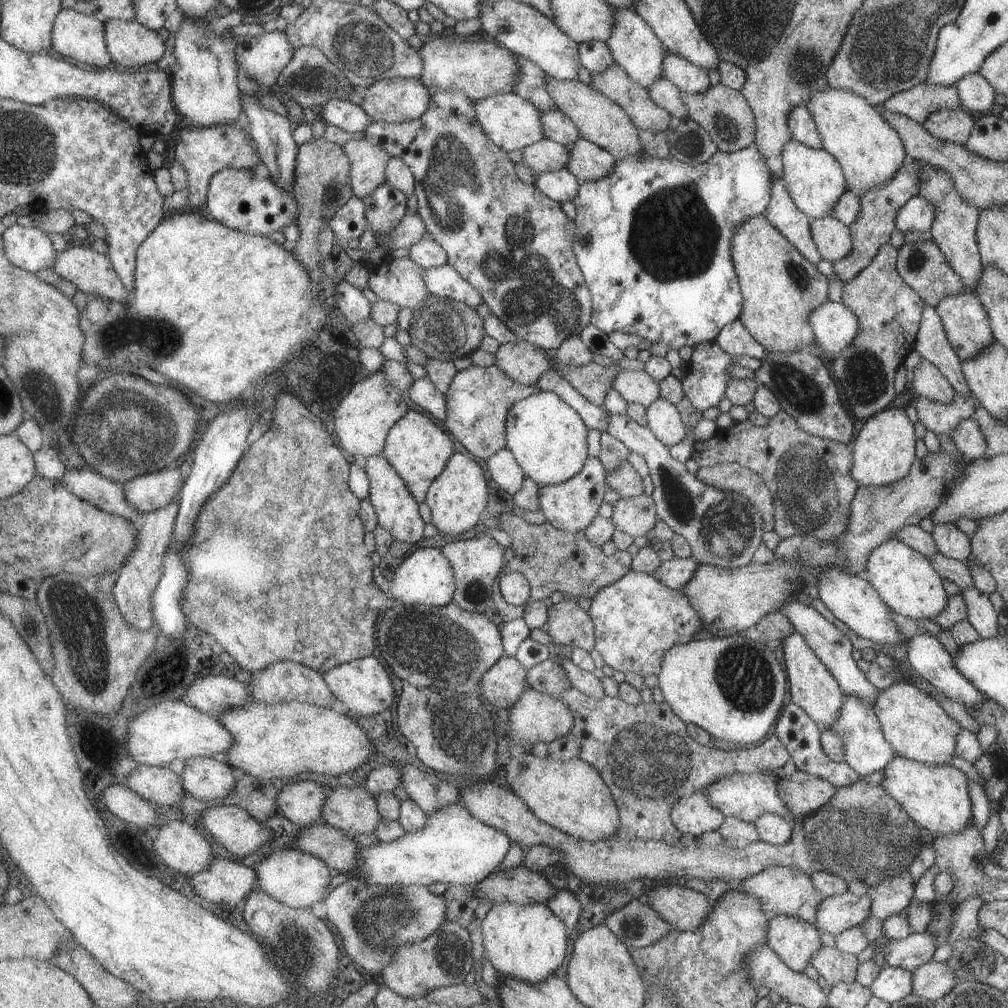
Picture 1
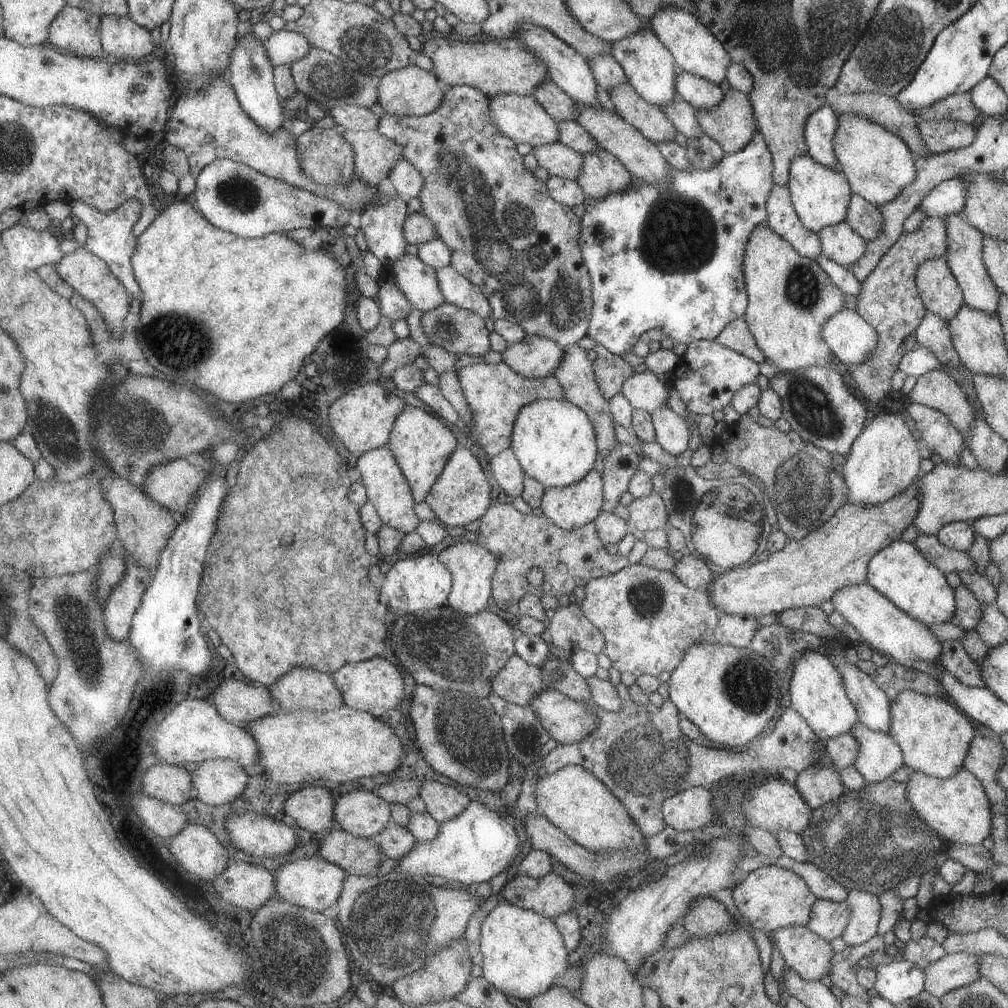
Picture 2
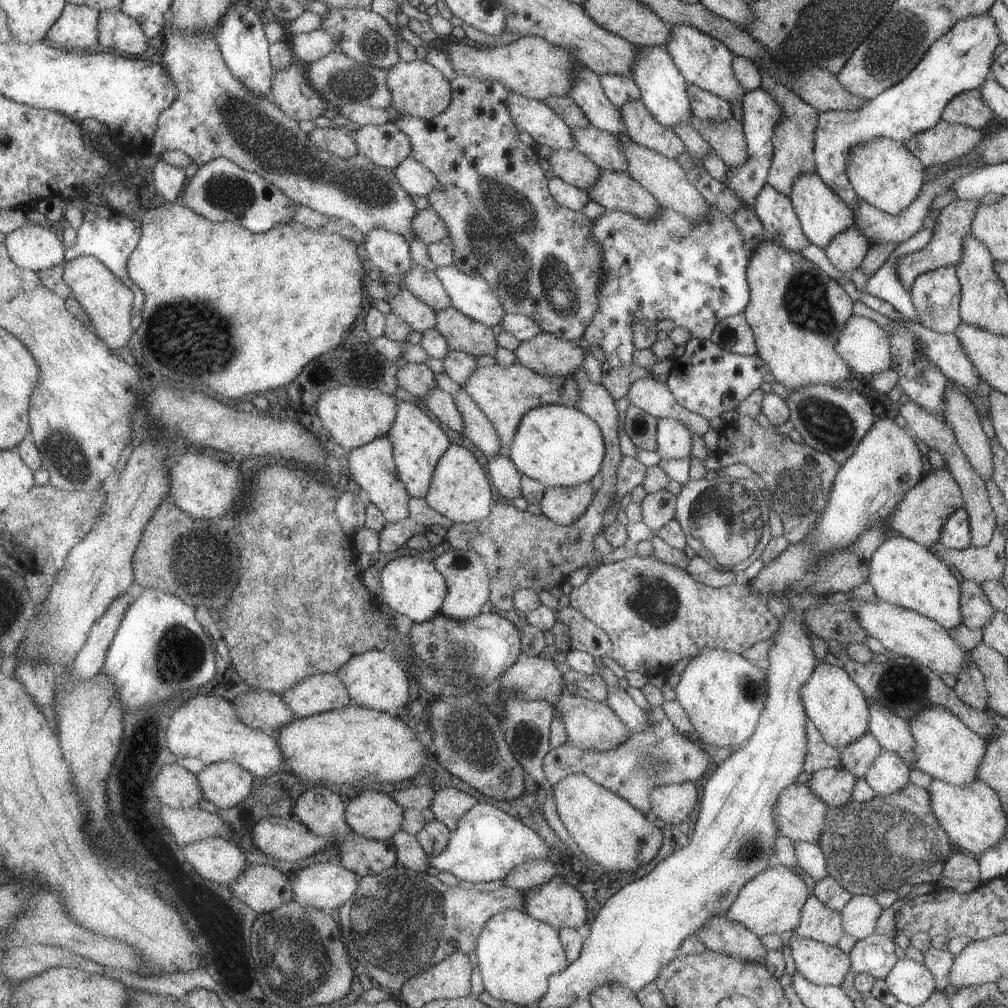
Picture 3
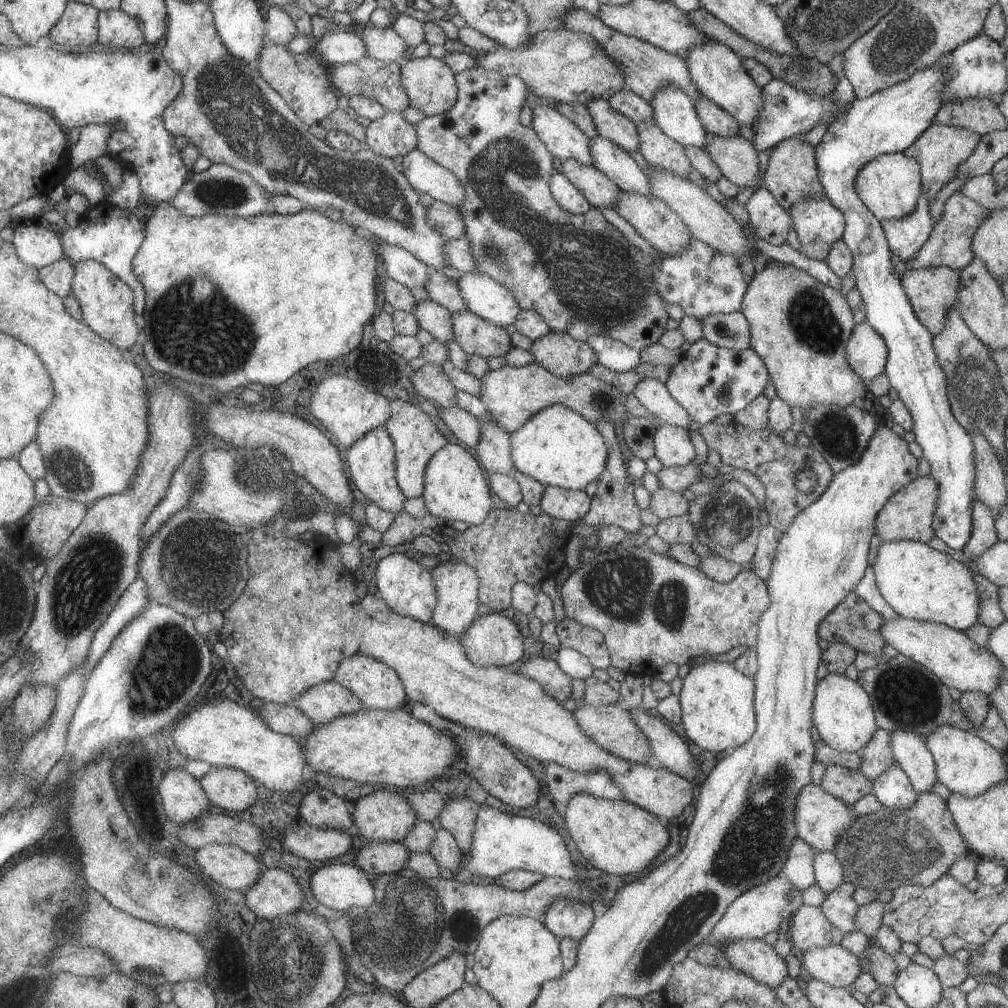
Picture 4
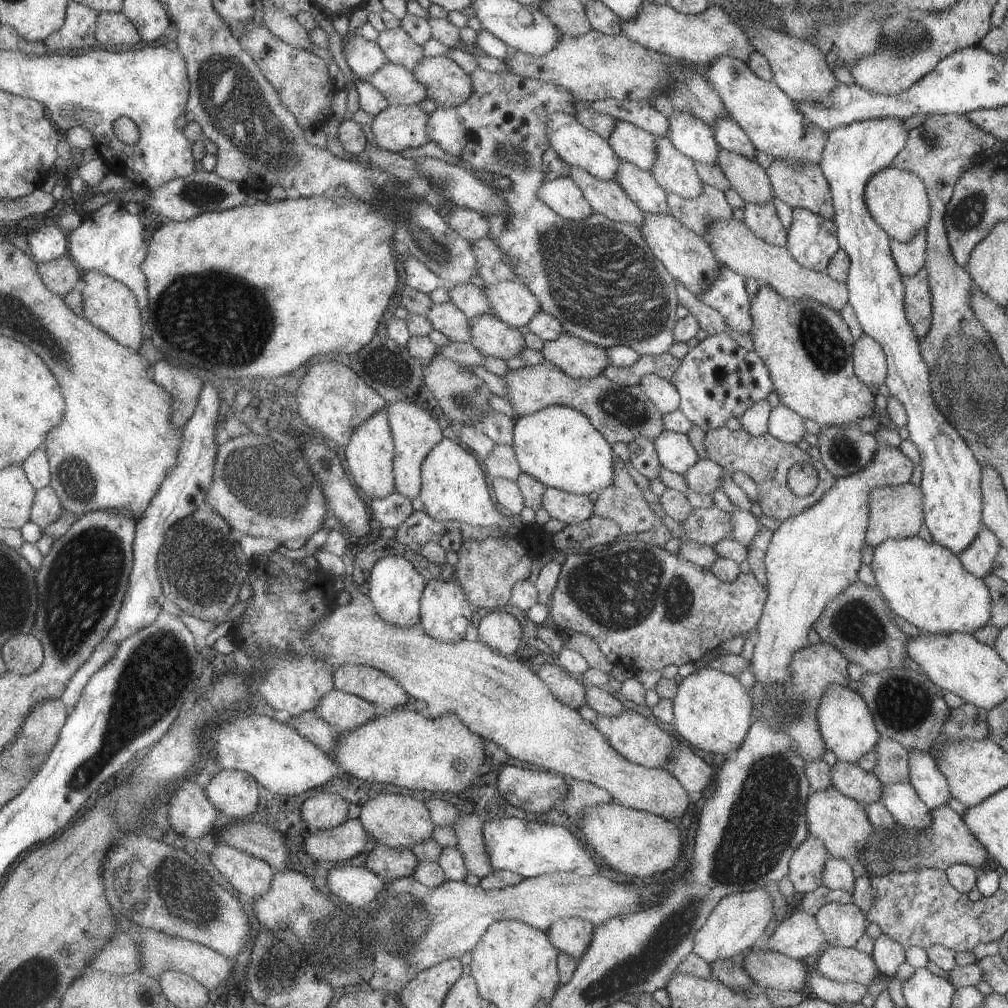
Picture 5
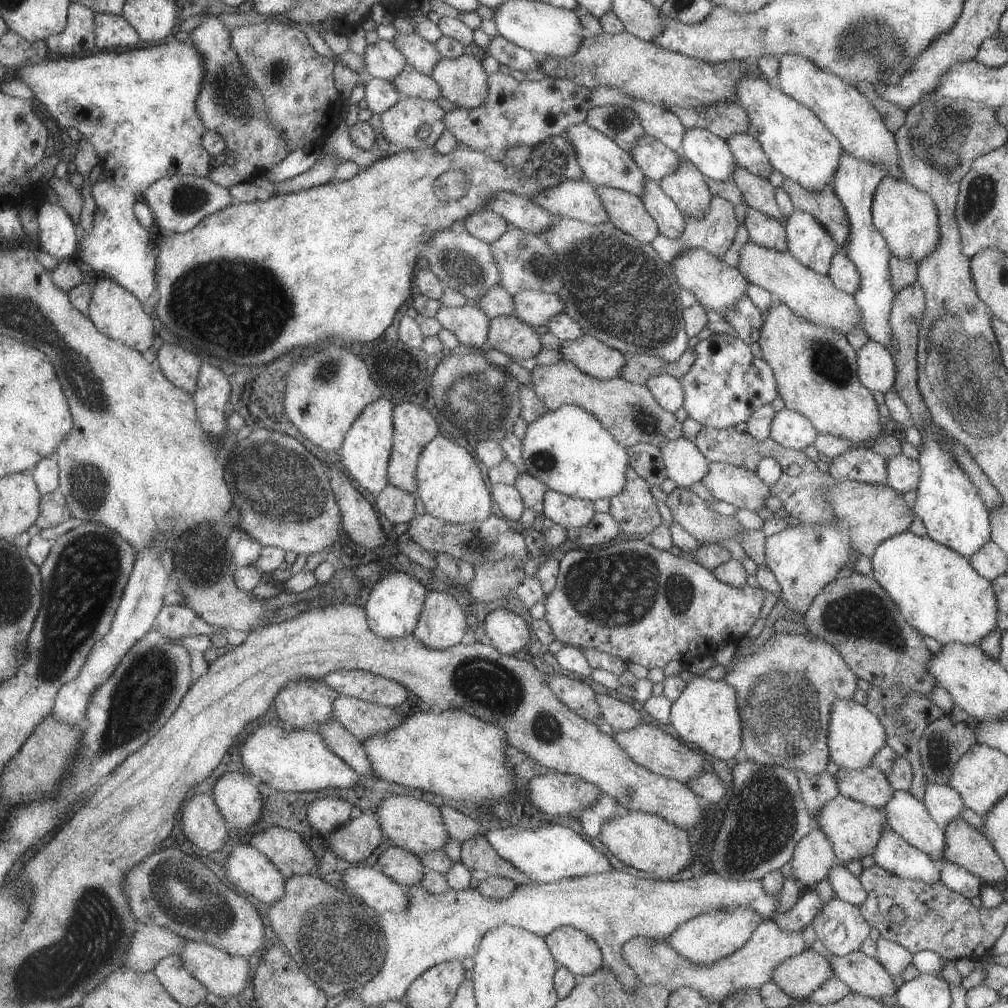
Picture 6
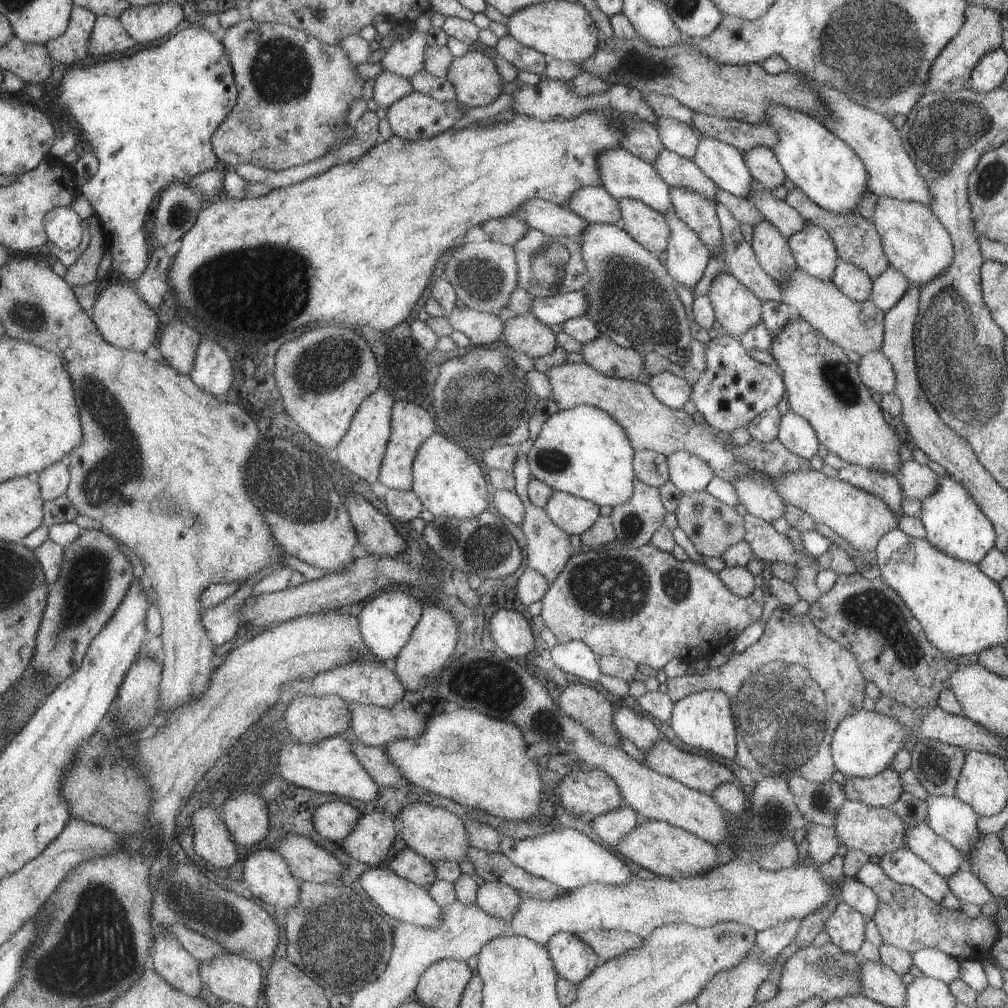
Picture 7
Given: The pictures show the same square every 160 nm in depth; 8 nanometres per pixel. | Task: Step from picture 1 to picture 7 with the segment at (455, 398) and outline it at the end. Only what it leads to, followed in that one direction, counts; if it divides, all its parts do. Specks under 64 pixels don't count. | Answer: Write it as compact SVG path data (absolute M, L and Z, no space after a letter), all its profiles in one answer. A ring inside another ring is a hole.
M564 362L552 366L545 376L550 384L550 396L559 411L577 405L591 405L606 412L625 431L635 451L649 449L665 457L678 450L690 452L703 459L712 468L715 477L727 482L753 471L735 459L726 445L716 440L713 428L694 423L691 415L682 408L672 409L661 404L645 383L603 376L585 362Z

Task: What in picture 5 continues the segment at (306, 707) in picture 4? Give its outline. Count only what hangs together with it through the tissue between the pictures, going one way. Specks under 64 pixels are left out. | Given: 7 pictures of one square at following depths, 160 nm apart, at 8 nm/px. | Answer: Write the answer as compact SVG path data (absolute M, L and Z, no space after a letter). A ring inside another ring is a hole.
M337 687L325 695L315 712L341 731L353 730L377 716L377 706Z

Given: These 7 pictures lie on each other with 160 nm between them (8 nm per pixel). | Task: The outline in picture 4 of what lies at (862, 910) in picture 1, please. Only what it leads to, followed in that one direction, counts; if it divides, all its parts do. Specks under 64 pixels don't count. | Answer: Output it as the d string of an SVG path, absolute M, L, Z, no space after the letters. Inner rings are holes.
M802 904L793 913L791 920L789 920L787 937L792 944L792 952L798 955L811 947L830 947L833 945L839 945L842 938L842 932L838 928L835 928L835 926L825 918L820 907Z

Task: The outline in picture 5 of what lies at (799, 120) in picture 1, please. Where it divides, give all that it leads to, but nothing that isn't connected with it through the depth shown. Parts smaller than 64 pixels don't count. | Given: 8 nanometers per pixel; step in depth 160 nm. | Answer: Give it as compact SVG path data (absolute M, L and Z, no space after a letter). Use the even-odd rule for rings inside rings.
M881 117L855 121L842 127L833 128L827 133L824 147L817 164L828 184L832 198L833 218L836 224L838 245L849 257L847 280L848 303L861 325L862 332L876 340L886 358L886 377L884 380L890 396L897 399L905 409L908 439L913 442L920 454L922 478L919 488L922 492L922 515L925 528L929 530L934 542L957 554L967 548L983 526L981 514L980 473L982 466L977 462L967 443L957 429L943 416L935 404L930 387L928 364L921 356L919 343L911 328L904 309L904 288L902 276L891 258L888 234L873 220L864 199L866 180L873 173L891 165L895 155L905 146L908 130L902 125L903 119Z

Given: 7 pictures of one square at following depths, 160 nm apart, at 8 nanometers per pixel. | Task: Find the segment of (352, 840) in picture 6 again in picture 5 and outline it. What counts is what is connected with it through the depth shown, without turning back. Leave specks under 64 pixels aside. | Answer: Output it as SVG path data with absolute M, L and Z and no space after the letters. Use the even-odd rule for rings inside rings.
M349 819L338 827L314 830L304 847L315 861L343 862L359 856L370 837L361 819Z

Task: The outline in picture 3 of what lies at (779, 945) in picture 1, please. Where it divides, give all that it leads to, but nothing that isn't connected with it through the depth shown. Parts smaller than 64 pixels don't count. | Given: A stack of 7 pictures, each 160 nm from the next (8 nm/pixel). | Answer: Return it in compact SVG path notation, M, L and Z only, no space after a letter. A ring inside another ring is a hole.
M795 932L789 936L789 947L796 971L805 980L814 985L841 985L850 965L847 953L835 946L800 937Z

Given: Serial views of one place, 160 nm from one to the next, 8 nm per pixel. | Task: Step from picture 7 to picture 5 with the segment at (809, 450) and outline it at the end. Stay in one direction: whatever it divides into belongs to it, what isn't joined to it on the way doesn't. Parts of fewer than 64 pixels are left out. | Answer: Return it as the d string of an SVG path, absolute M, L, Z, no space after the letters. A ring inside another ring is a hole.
M779 403L769 411L768 433L785 444L795 445L805 433L802 421L793 409Z

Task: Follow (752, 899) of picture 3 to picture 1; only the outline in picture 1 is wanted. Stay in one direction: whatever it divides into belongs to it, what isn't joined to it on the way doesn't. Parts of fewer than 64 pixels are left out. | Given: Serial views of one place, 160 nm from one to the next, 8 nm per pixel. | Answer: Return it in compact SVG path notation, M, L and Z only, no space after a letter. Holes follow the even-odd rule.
M767 867L739 882L738 891L753 895L759 902L767 920L777 915L796 916L814 924L821 893L813 886L810 875L787 867Z

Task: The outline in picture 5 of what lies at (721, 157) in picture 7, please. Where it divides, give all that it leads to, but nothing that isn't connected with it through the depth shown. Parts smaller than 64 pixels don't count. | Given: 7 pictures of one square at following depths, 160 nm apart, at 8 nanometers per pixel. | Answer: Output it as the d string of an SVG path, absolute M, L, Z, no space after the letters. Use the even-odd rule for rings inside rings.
M687 111L669 115L668 136L673 146L694 161L716 164L720 147L715 142L712 128Z

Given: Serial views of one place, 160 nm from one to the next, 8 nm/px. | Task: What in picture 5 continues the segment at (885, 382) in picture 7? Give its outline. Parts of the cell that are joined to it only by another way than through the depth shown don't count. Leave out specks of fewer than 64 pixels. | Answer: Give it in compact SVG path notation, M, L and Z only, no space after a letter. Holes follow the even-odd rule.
M862 333L853 341L852 363L855 376L867 386L877 387L886 377L886 358L881 345Z

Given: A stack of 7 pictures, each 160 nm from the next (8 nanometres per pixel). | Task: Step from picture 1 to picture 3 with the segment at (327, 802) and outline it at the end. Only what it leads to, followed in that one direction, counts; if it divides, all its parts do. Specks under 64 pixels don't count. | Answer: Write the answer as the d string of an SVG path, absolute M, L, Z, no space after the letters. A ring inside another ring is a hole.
M367 790L347 800L347 820L353 832L370 839L392 839L404 823L404 809L390 793Z

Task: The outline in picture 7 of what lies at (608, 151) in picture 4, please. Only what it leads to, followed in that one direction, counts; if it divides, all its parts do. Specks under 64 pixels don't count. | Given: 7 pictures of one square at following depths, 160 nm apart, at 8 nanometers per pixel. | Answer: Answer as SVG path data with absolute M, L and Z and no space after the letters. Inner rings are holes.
M672 207L661 216L669 227L665 251L665 268L676 286L682 284L692 291L701 278L710 252L699 237L685 223L682 223Z

